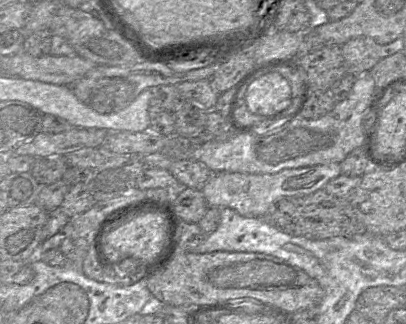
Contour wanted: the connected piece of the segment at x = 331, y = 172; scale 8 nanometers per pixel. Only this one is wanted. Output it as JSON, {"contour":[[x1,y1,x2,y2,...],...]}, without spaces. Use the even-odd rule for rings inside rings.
{"contour":[[340,163,319,164,284,169,275,174,238,172,214,173,201,189,208,207,231,208,245,217,265,217,269,209,285,197,305,196,325,188,332,179,342,174]]}

